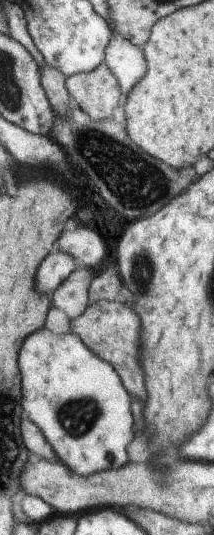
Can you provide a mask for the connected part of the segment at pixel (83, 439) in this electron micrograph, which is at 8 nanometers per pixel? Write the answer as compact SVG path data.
M45 326L29 335L25 340L25 348L21 348L21 376L23 378L23 408L25 408L25 412L29 412L29 418L43 430L45 438L51 442L59 460L65 463L74 473L88 477L109 469L120 469L129 464L129 444L135 438L135 420L133 420L133 412L131 412L133 400L131 400L129 392L125 390L120 374L109 364L109 361L95 354L78 334L71 332L57 335Z

